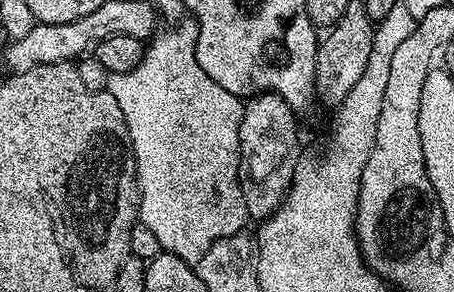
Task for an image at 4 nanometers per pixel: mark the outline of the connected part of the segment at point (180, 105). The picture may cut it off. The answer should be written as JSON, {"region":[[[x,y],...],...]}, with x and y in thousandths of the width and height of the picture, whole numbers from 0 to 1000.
{"region":[[[407,58],[392,79],[392,92],[374,92],[350,103],[346,116],[328,137],[319,164],[308,223],[282,250],[240,260],[240,308],[247,332],[256,332],[256,360],[264,360],[264,387],[273,387],[273,414],[286,445],[289,517],[295,527],[295,558],[302,565],[304,654],[306,654],[306,760],[330,784],[352,829],[359,863],[372,873],[396,880],[419,911],[434,911],[441,880],[467,853],[476,825],[485,825],[504,805],[522,805],[535,788],[533,777],[546,764],[542,705],[537,702],[537,661],[529,647],[524,616],[524,459],[529,455],[529,414],[533,411],[535,342],[522,325],[504,318],[502,305],[487,301],[441,236],[441,209],[432,209],[432,140],[436,137],[436,86],[425,62]]]}

